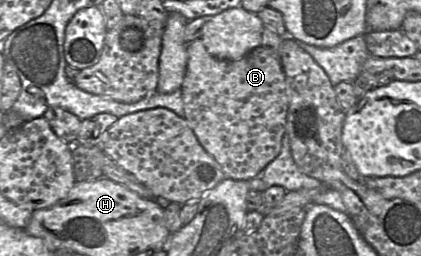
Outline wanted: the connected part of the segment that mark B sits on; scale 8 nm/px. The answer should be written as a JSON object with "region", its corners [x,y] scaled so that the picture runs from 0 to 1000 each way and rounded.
{"region":[[[470,148],[444,176],[444,219],[444,270],[430,336],[430,355],[439,461],[447,488],[458,508],[485,586],[523,645],[537,695],[553,703],[594,703],[613,688],[629,660],[629,652],[663,605],[667,590],[670,539],[679,516],[686,391],[682,375],[679,301],[660,215],[620,176],[568,234],[525,234],[504,219],[485,180],[480,152]]]}

